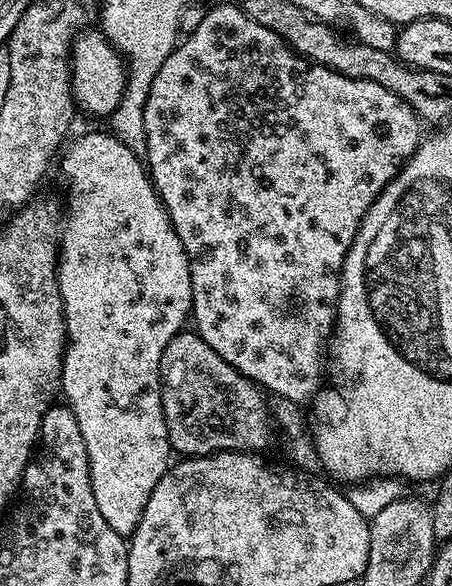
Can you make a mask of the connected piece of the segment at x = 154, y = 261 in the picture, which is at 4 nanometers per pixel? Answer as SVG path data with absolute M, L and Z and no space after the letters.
M110 132L84 134L81 138L74 138L63 147L58 158L58 166L60 162L60 170L64 173L64 186L68 189L68 219L63 219L62 222L56 264L56 283L60 289L60 299L64 301L64 333L66 335L60 388L63 397L68 397L65 398L66 405L74 412L78 420L78 428L82 428L82 440L86 444L86 456L90 468L90 484L94 488L94 501L98 504L98 512L102 512L106 524L110 524L114 532L131 536L142 518L151 492L170 467L168 454L173 453L173 448L168 439L160 395L160 361L162 352L166 352L166 344L170 344L173 336L185 329L187 322L184 321L189 321L192 313L192 281L182 240L174 228L171 216L168 215L168 209L164 207L164 201L160 199L160 194L152 184L141 155L130 152L130 148L126 148L126 144L122 144L122 140L118 140Z

